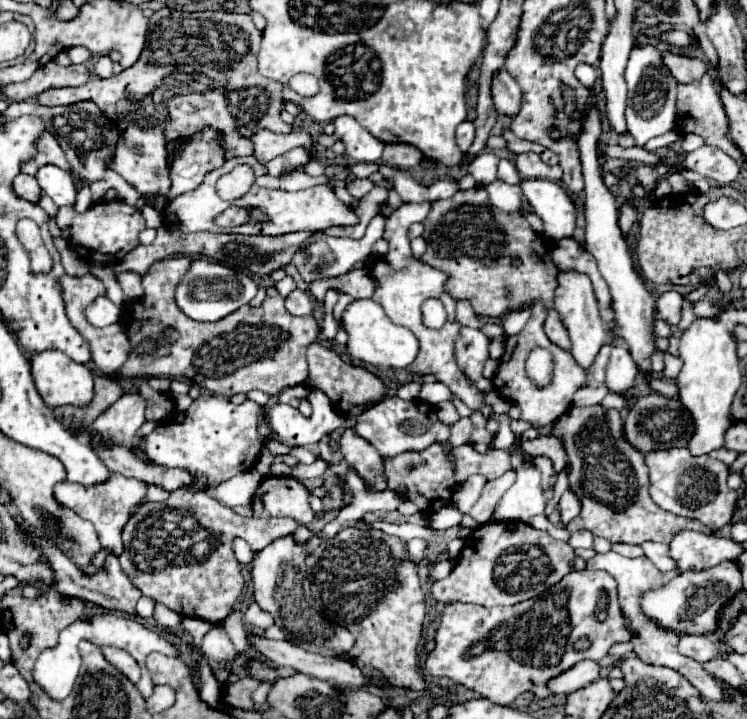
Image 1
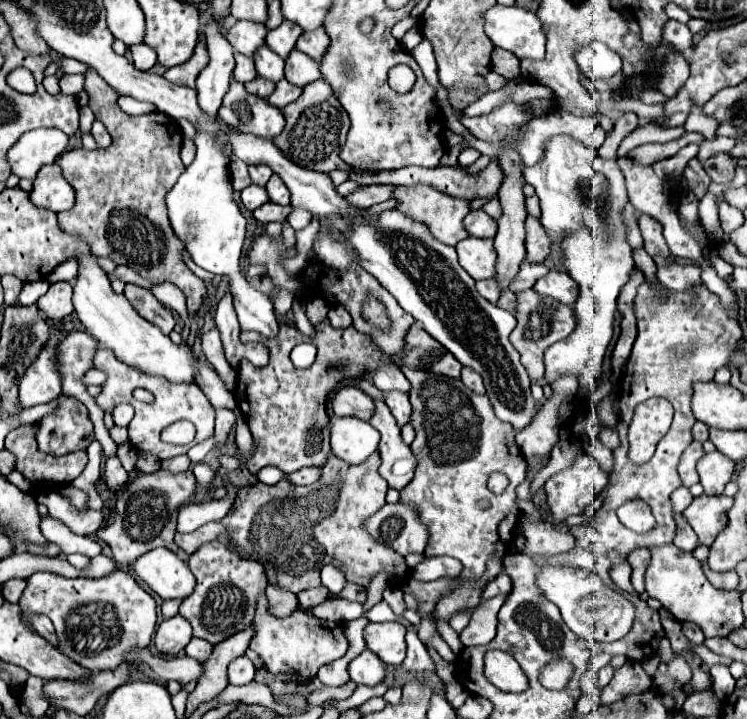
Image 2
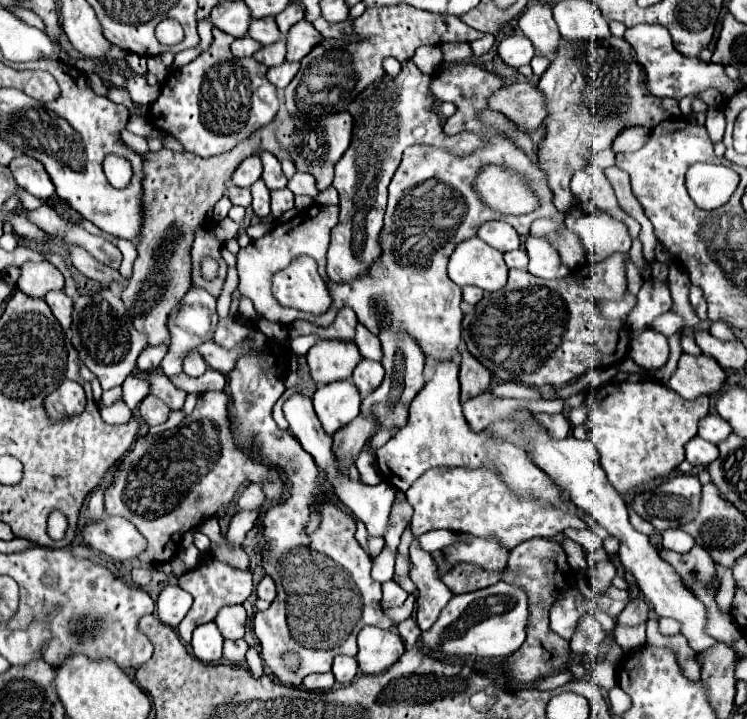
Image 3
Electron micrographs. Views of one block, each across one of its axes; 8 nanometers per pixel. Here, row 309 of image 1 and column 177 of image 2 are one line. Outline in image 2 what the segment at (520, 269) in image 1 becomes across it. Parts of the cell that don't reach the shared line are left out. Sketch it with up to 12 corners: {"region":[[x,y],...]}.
{"region":[[190,470],[136,474],[96,538],[130,566],[174,544],[178,510],[192,502]]}

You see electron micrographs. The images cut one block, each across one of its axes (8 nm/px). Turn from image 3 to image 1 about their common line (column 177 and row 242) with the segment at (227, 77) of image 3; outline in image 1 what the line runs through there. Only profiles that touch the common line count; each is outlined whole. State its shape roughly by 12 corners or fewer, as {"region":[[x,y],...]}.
{"region":[[98,202],[58,208],[70,246],[122,258],[146,226],[134,206]]}

